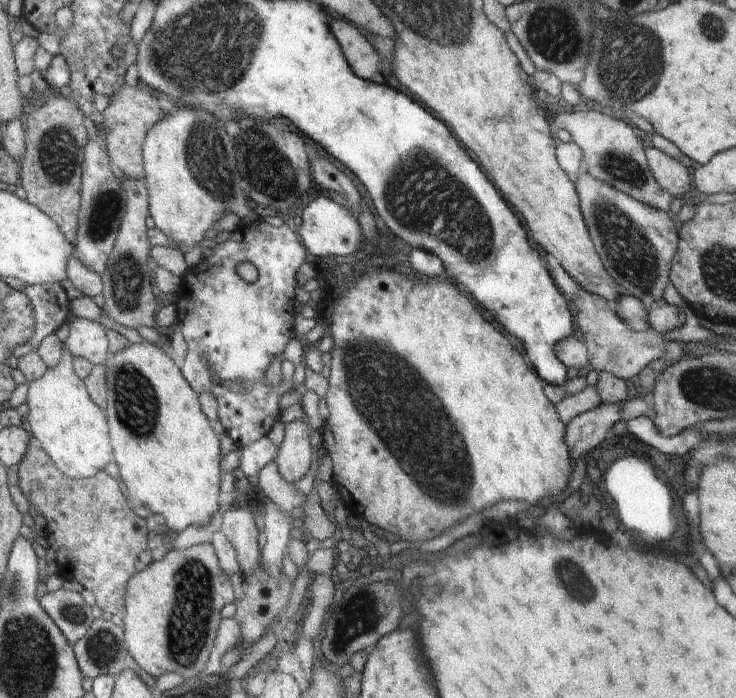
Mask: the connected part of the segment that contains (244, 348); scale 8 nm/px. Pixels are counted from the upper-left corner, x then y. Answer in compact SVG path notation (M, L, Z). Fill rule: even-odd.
M261 220L251 223L252 226L238 226L225 242L210 244L207 256L198 265L188 267L175 293L178 311L176 327L180 328L188 344L188 351L182 360L182 372L186 372L186 380L190 380L194 388L202 388L216 397L218 418L226 434L239 449L256 443L262 436L268 436L270 428L280 418L280 396L292 390L294 366L288 360L281 362L281 384L264 388L262 380L270 360L280 356L292 338L297 301L296 270L309 258L304 244L300 244L290 230L290 223L280 227L268 226ZM243 262L254 264L258 270L255 282L247 282L238 274L236 268ZM211 376L216 376L220 382L213 384ZM224 382L240 382L242 390L234 392L226 388Z

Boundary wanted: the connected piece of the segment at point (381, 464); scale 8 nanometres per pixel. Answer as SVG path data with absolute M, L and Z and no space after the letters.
M382 267L371 272L356 274L352 282L340 292L337 298L336 308L334 308L332 312L332 323L330 325L332 330L332 350L330 352L332 360L330 360L330 367L325 370L325 375L328 379L328 390L325 394L325 398L330 416L323 421L321 429L324 435L324 446L333 462L333 472L330 481L340 496L341 505L348 508L353 515L364 518L369 525L372 524L372 526L374 526L374 524L376 524L384 534L392 534L392 536L396 536L396 538L400 538L400 540L404 542L416 542L417 540L436 538L436 536L439 536L442 532L446 532L449 528L452 528L452 526L456 526L458 522L466 520L468 516L472 516L472 514L476 514L476 512L480 512L480 510L484 510L484 508L490 508L490 506L494 506L494 504L498 504L498 502L502 502L502 500L522 500L522 502L528 502L528 504L536 504L536 502L540 502L542 498L557 497L558 494L566 488L568 478L570 478L570 474L572 474L572 466L570 466L570 452L568 452L566 434L564 434L564 424L562 424L562 420L558 418L554 404L544 396L538 374L534 374L534 372L526 366L526 362L524 362L524 358L520 356L520 352L518 352L496 328L492 328L486 320L482 320L482 316L480 316L480 314L476 312L476 308L470 304L468 296L464 296L458 288L442 277L430 278L428 282L422 282L416 280L414 276L405 276L396 269L391 270L390 268Z

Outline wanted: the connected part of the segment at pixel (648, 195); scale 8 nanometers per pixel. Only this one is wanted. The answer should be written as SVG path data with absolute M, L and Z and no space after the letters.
M591 107L589 111L580 109L575 111L567 108L557 114L555 126L570 132L572 141L580 146L584 162L586 162L585 171L590 176L597 177L606 184L612 184L614 188L621 189L642 204L648 204L652 208L662 208L663 211L668 210L670 206L668 200L672 200L672 196L658 184L653 176L653 170L646 166L642 142L638 140L634 130L628 126L628 122L612 118L612 113L598 107Z

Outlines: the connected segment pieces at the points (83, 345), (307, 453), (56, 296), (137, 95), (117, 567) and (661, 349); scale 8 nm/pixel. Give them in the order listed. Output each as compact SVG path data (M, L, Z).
M76 317L69 322L69 336L64 343L68 352L89 360L93 365L104 364L109 356L109 339L106 326Z
M298 420L285 423L285 433L282 444L275 458L277 470L286 482L295 483L308 472L312 464L312 444L310 428Z
M61 283L28 285L25 292L34 304L34 338L15 350L19 359L36 351L48 335L67 322L71 312L70 300Z
M125 84L109 96L109 105L102 111L104 136L107 138L107 152L113 163L122 170L126 178L144 178L144 144L146 135L157 123L164 119L164 112L158 108L158 102L148 92L142 92L138 86Z
M33 437L26 458L16 468L21 490L27 492L30 504L39 507L47 520L45 538L49 546L56 552L58 573L66 580L76 580L83 588L94 593L98 612L117 614L125 609L125 594L128 590L129 579L134 572L134 562L138 554L146 548L146 524L144 519L130 510L126 498L120 492L120 486L114 478L110 478L106 471L96 475L74 480L62 473L52 462L52 459L42 448L41 441Z
M579 285L576 294L579 298L574 299L572 304L574 304L575 315L588 348L589 370L596 370L602 374L612 374L624 380L635 380L637 375L653 360L675 361L688 357L686 348L690 342L668 340L654 329L628 330L626 324L615 313L615 309L612 309L604 298L586 292Z

